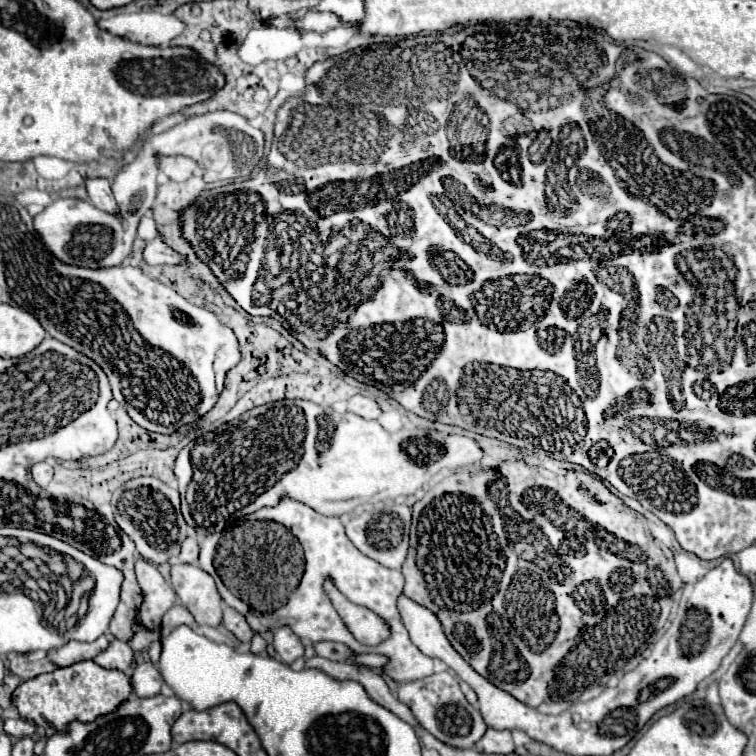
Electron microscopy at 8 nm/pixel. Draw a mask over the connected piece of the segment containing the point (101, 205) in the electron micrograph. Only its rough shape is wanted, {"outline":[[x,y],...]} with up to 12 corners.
{"outline":[[87,178],[89,200],[109,214],[117,212],[107,178]]}

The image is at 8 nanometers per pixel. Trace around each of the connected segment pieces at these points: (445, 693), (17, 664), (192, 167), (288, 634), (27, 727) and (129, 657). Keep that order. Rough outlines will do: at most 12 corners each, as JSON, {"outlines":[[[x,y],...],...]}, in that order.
{"outlines":[[[451,672],[399,686],[421,728],[473,748],[487,724]],[[21,656],[11,660],[11,670],[21,680],[55,670],[49,658],[27,662]],[[185,156],[161,158],[171,180],[187,180],[199,166]],[[289,626],[273,632],[273,646],[285,664],[303,658],[303,644]],[[7,718],[5,732],[13,738],[31,736],[35,724],[21,718]],[[113,640],[93,658],[101,668],[129,672],[133,650],[127,642]]]}

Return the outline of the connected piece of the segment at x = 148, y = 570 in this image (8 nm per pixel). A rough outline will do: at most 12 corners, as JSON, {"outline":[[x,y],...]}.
{"outline":[[139,558],[135,572],[143,590],[139,622],[159,630],[175,592],[151,562]]}

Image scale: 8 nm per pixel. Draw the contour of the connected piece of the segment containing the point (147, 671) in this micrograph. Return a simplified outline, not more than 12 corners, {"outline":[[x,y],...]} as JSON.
{"outline":[[151,662],[135,666],[131,688],[139,698],[157,696],[163,678]]}

